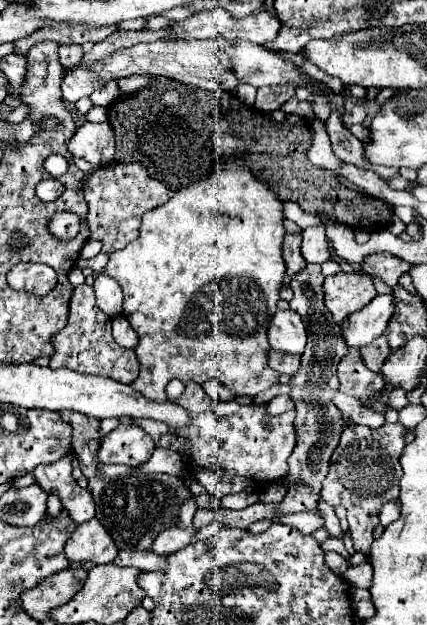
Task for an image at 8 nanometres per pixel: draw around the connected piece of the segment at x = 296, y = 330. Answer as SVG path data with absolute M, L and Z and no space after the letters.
M278 310L268 328L268 340L274 350L288 354L304 354L308 338L302 318L292 310Z

